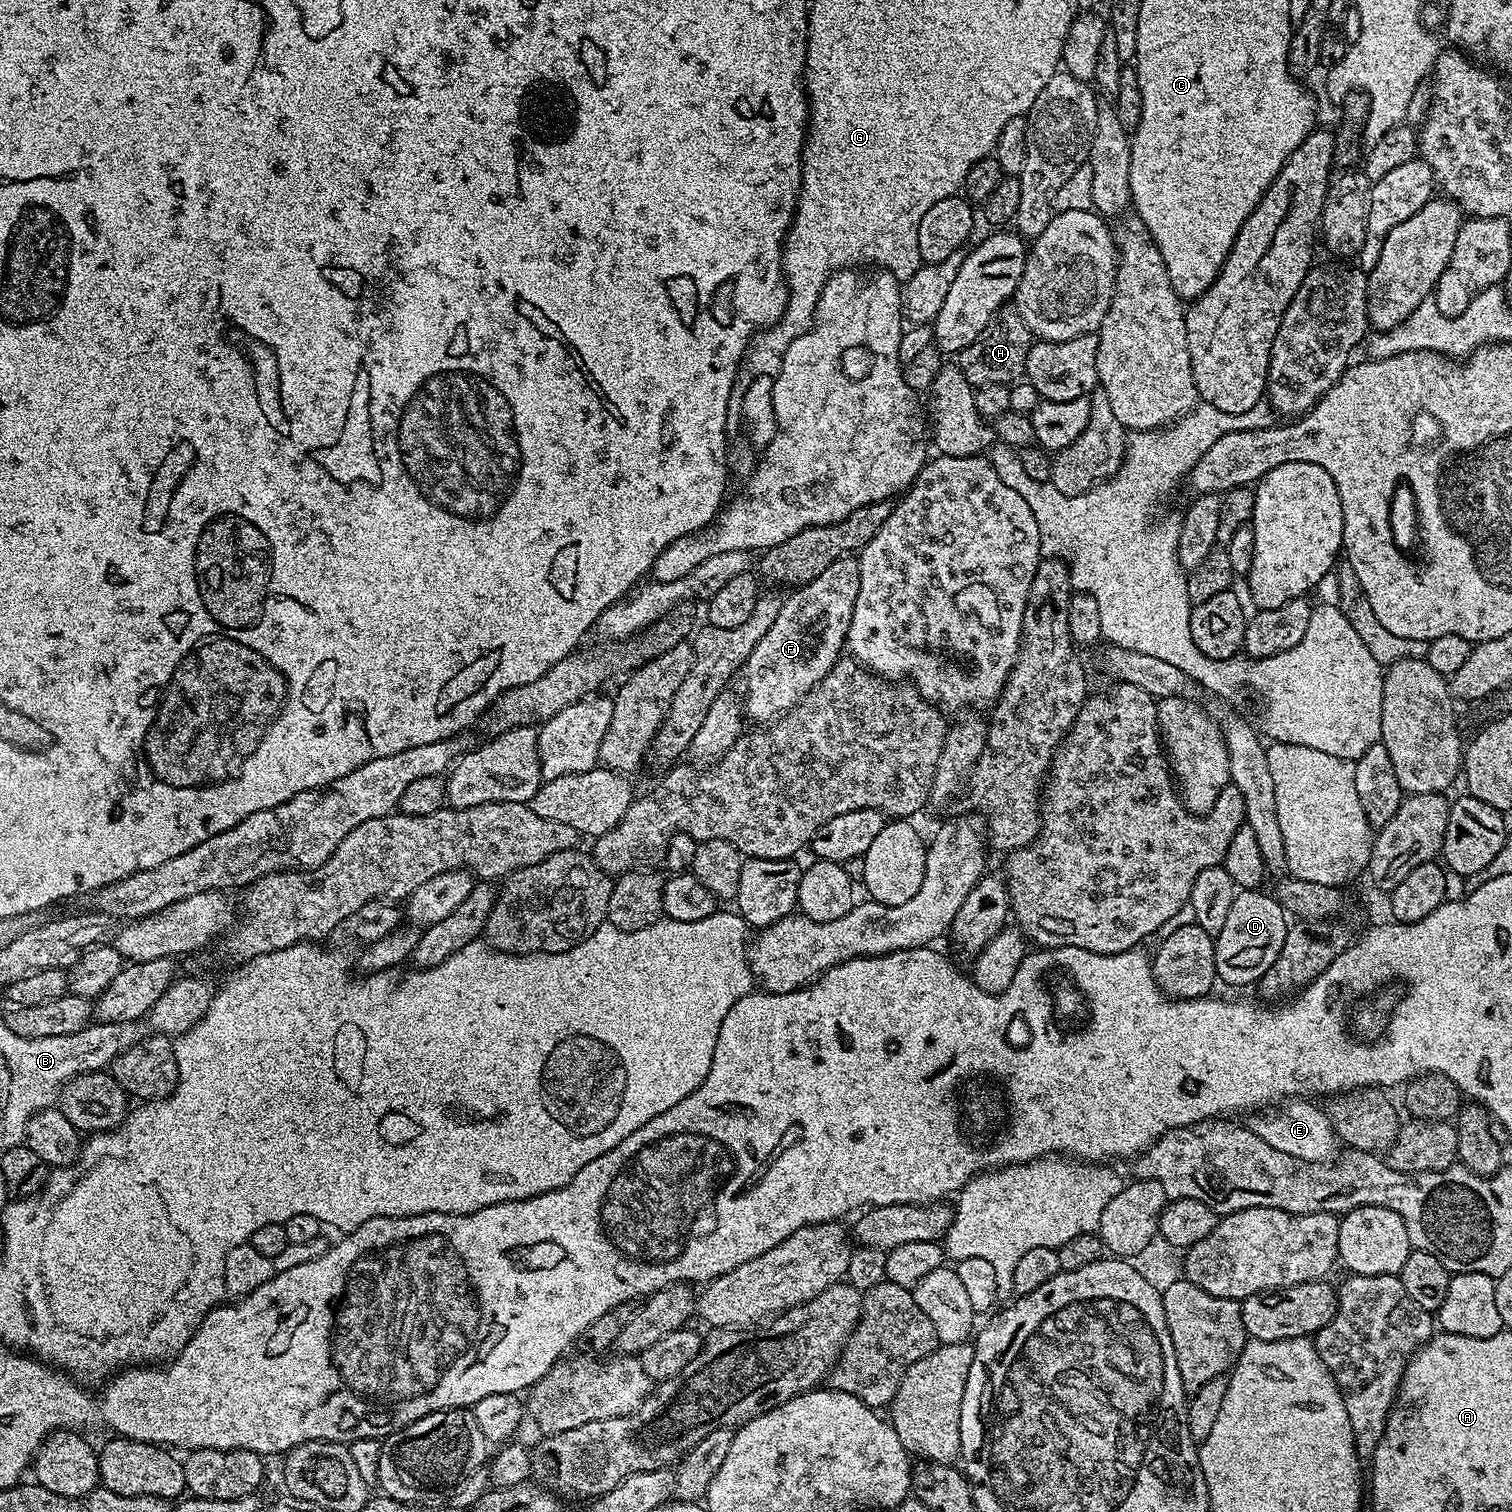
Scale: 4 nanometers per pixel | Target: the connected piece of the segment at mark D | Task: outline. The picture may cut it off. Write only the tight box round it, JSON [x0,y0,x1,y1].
[1214,890,1289,985]

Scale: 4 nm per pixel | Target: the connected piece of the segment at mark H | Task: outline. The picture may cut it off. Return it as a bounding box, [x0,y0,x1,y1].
[958,306,1033,389]

